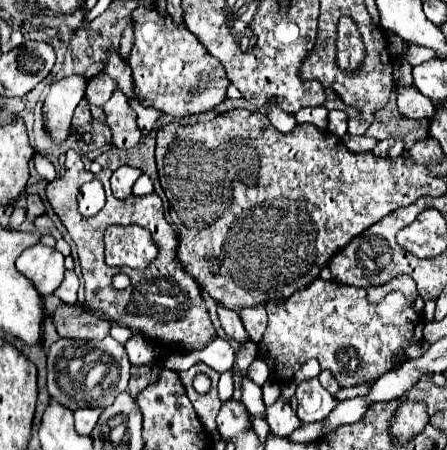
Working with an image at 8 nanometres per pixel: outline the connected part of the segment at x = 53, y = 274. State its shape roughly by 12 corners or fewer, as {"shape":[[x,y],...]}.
{"shape":[[42,243],[28,247],[16,267],[42,295],[66,273],[64,255]]}

